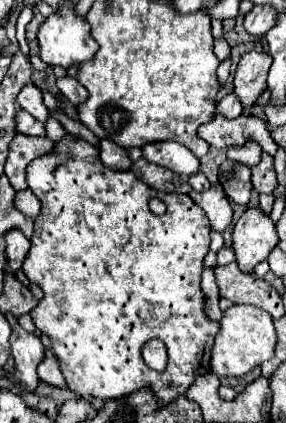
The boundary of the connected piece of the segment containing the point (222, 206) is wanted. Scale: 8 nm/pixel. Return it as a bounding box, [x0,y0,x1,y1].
[189,184,231,232]

